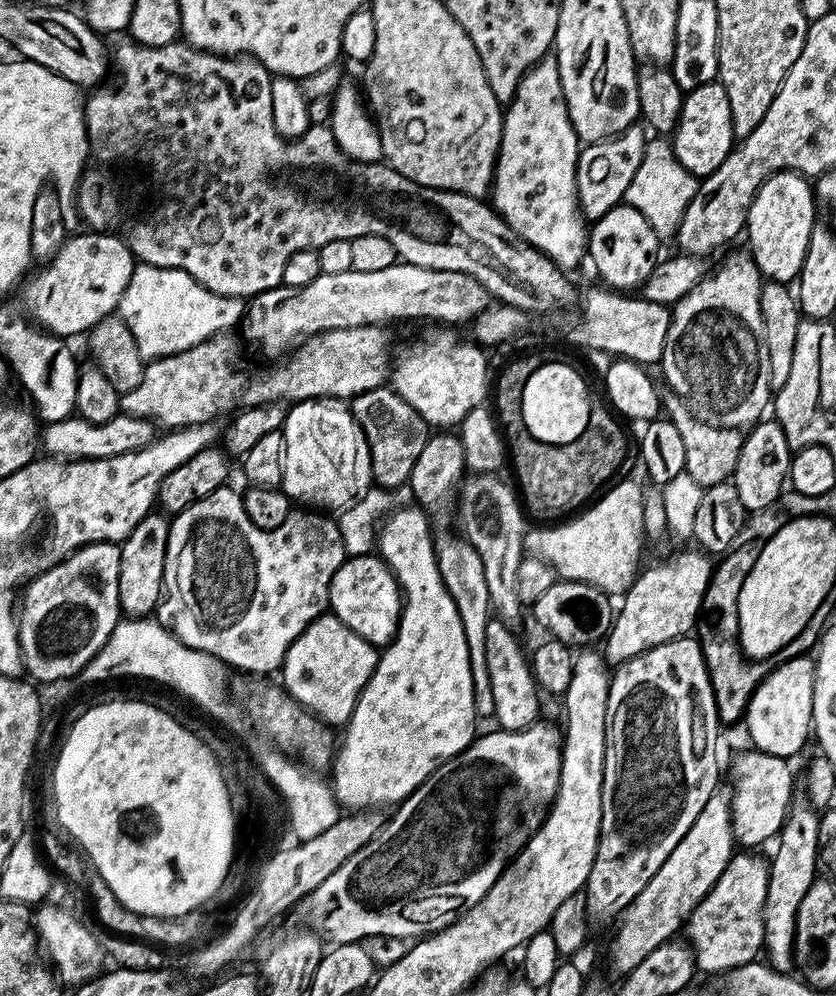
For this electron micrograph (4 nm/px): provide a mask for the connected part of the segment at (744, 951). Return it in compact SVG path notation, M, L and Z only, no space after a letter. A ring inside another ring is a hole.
M740 850L722 870L718 882L698 902L695 910L688 915L686 943L692 949L697 969L703 972L727 974L733 968L746 966L761 955L764 948L764 907L768 885L769 861L760 854Z

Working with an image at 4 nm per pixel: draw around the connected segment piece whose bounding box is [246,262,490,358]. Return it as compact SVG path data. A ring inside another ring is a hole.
M397 262L386 266L386 270L373 270L370 274L321 272L310 286L272 288L255 297L253 304L256 305L253 308L251 305L246 316L248 336L260 340L266 355L280 358L323 332L363 324L383 325L388 322L384 320L445 320L448 324L467 325L487 310L490 297L470 274Z

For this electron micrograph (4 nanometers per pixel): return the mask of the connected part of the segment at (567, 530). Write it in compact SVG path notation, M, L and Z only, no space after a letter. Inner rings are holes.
M632 480L615 484L579 514L555 526L536 526L533 532L532 529L525 531L525 549L556 569L557 577L593 584L595 588L609 594L627 592L638 575L641 567L640 551L646 543L642 522L644 488ZM556 526L557 528L552 528Z

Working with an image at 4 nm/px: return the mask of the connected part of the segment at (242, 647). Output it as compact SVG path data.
M225 486L214 490L206 498L196 500L186 510L175 513L171 517L168 525L168 545L166 546L166 566L164 567L164 590L162 599L158 605L158 619L163 628L167 628L172 635L182 641L187 648L192 648L195 652L206 652L209 656L216 657L217 660L225 665L233 664L236 668L241 668L244 672L272 672L283 665L286 654L290 646L314 622L319 616L325 615L329 611L330 605L328 595L330 594L330 582L346 559L342 534L340 533L339 523L332 520L331 515L325 514L320 510L300 510L304 512L289 511L288 517L282 522L282 526L277 528L259 528L250 522L250 518L244 509L243 499L238 498L238 492L232 486Z

